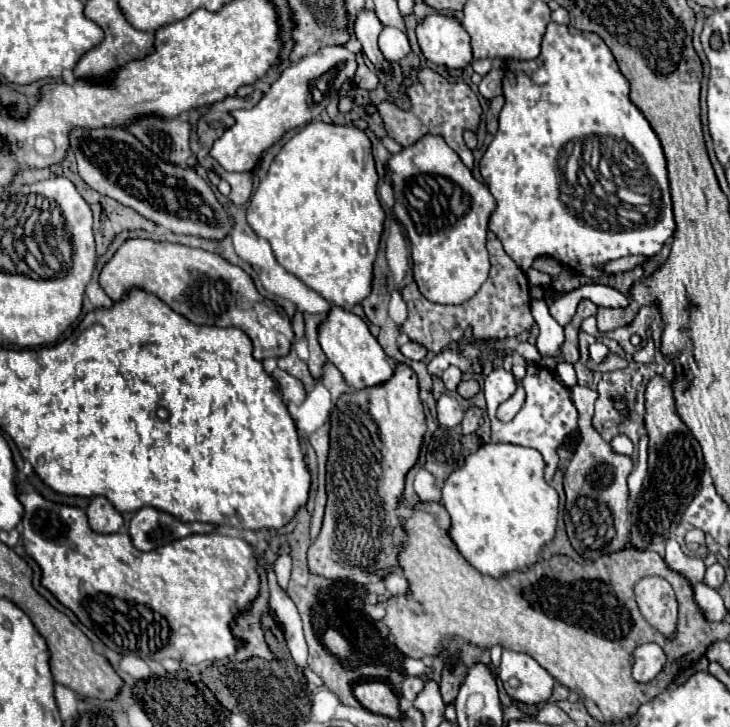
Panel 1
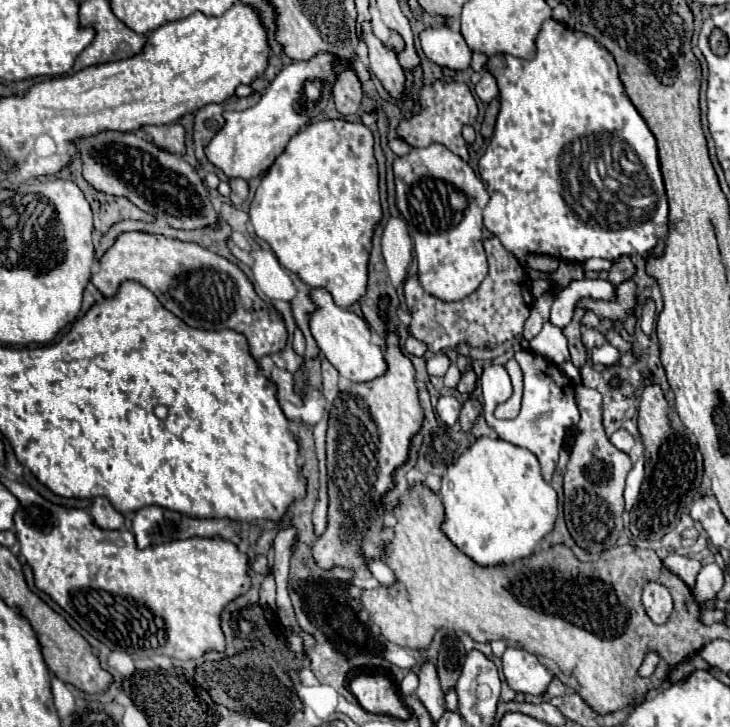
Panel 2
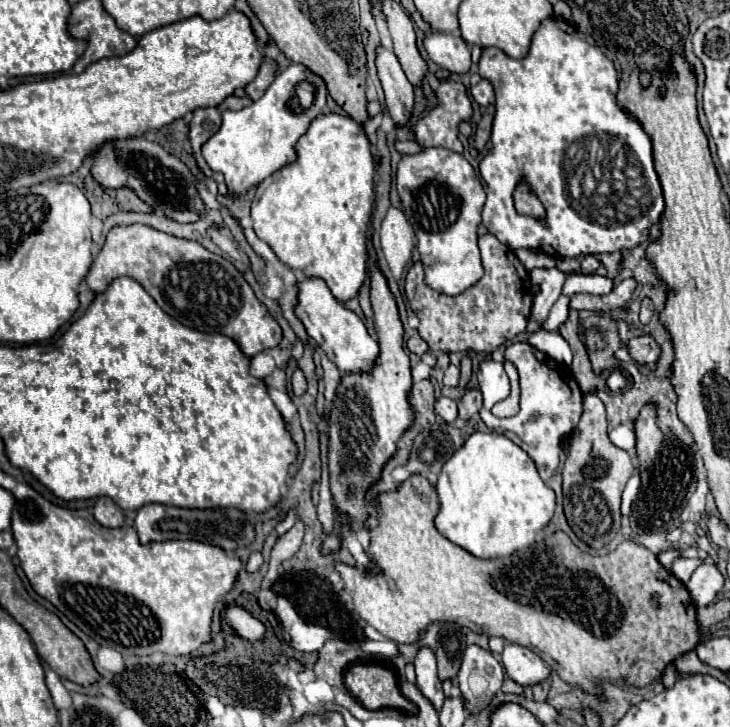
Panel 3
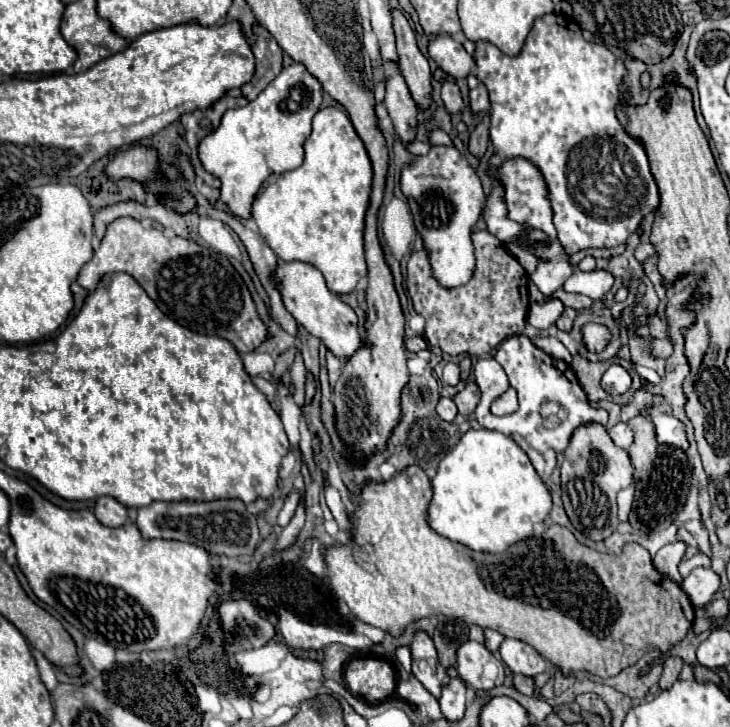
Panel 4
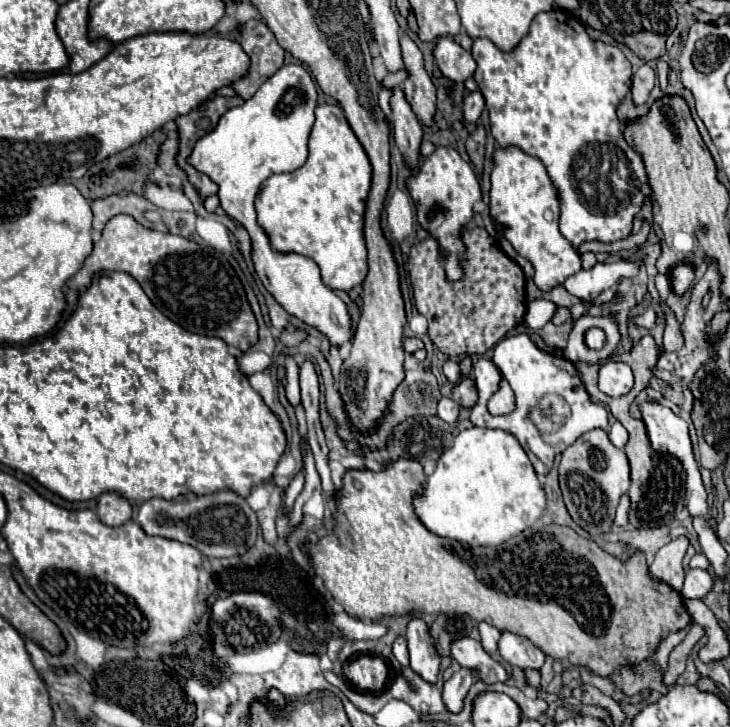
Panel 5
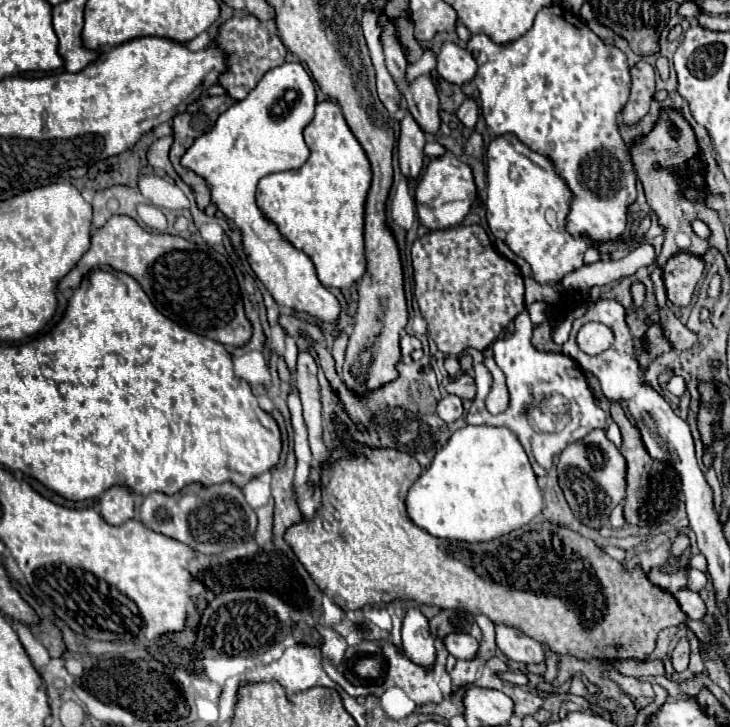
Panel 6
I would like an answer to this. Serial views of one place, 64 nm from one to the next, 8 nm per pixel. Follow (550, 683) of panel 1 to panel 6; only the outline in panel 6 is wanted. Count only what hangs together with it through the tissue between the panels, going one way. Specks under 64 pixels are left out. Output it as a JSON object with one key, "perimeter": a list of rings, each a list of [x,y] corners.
{"perimeter":[[[496,626],[496,644],[500,652],[518,664],[540,664],[544,660],[544,648],[536,640],[524,636],[516,628]]]}

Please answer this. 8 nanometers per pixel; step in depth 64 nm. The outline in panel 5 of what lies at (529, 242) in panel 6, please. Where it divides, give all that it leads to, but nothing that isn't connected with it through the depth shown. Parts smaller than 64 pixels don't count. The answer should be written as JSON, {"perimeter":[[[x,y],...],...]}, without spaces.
{"perimeter":[[[496,148],[496,152],[494,152],[490,214],[496,216],[494,224],[500,224],[506,228],[500,236],[510,240],[512,246],[518,250],[518,254],[522,254],[524,258],[528,258],[532,262],[532,266],[536,270],[534,284],[542,292],[550,292],[554,286],[564,284],[564,280],[568,276],[576,274],[582,268],[578,252],[568,244],[568,240],[564,240],[564,236],[560,236],[560,230],[556,224],[556,220],[560,216],[560,202],[556,200],[556,188],[552,188],[552,180],[548,180],[548,172],[546,172],[544,164],[540,164],[540,160],[536,160],[534,156],[520,152],[520,148]]]}

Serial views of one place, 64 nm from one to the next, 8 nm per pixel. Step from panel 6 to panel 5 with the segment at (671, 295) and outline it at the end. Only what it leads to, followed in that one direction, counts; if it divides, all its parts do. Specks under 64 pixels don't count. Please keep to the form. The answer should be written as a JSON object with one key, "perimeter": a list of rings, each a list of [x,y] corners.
{"perimeter":[[[678,264],[676,268],[672,268],[672,288],[678,294],[684,294],[694,278],[694,268],[688,264]]]}

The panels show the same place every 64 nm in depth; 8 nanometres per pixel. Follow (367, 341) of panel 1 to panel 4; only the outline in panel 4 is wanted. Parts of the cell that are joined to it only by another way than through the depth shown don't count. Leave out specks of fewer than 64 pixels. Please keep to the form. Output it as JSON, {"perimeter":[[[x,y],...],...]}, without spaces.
{"perimeter":[[[280,262],[274,278],[280,282],[280,292],[288,312],[302,324],[312,336],[320,338],[322,344],[340,360],[348,360],[360,348],[368,348],[364,332],[360,328],[356,312],[332,294],[324,282],[324,276],[304,262]]]}

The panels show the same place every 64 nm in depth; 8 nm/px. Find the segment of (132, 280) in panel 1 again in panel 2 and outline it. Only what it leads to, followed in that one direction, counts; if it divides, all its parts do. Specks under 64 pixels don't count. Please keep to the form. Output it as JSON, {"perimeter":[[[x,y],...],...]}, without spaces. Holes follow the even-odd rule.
{"perimeter":[[[124,232],[116,238],[114,246],[100,260],[92,284],[106,296],[114,296],[118,286],[126,280],[146,286],[172,314],[180,316],[192,328],[204,330],[236,330],[248,338],[250,354],[260,360],[262,356],[278,354],[284,350],[288,330],[282,314],[268,302],[260,300],[246,274],[230,260],[198,246],[166,236]],[[216,288],[216,300],[214,300]]]}

